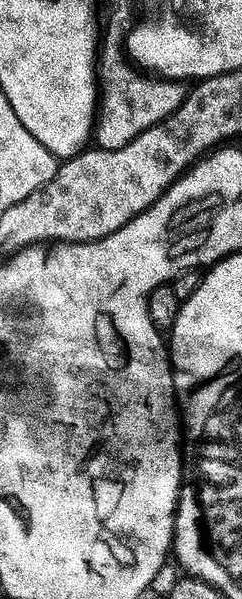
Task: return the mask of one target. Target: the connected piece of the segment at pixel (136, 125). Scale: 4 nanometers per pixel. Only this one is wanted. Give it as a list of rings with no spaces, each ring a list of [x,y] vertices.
[[[105,41],[98,50],[98,84],[99,116],[95,121],[95,145],[107,151],[119,151],[127,147],[139,139],[143,131],[151,131],[151,127],[166,121],[172,113],[179,111],[187,96],[186,86],[182,82],[154,79],[142,75],[128,62],[117,63],[115,51]]]

